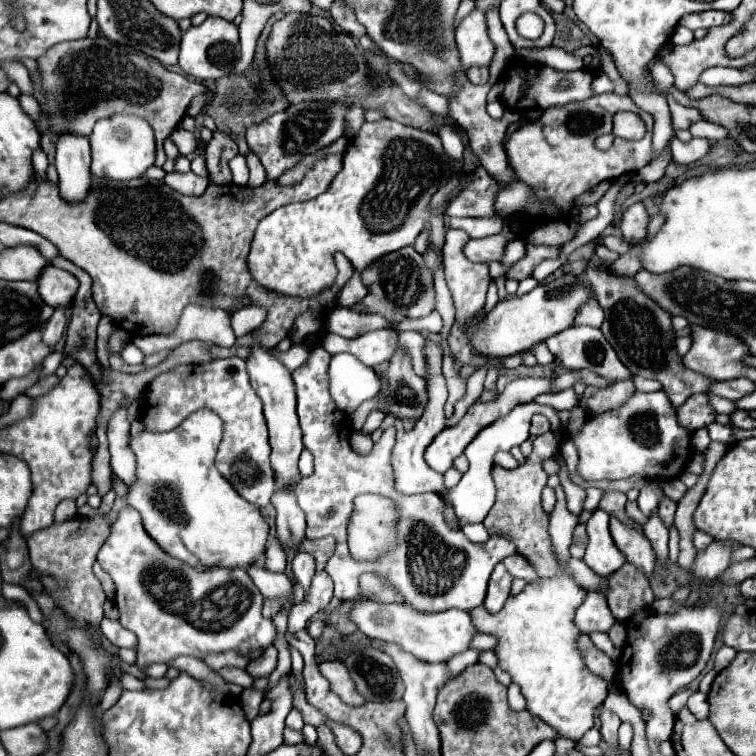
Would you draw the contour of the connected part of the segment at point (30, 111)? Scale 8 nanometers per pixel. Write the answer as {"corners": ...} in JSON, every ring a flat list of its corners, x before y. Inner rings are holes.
{"corners":[[25,94,19,96,19,102,21,102,21,108,25,110,25,114,27,114,27,116,35,122,35,126,39,128,39,116,41,116,39,102,37,102,33,96,25,96]]}

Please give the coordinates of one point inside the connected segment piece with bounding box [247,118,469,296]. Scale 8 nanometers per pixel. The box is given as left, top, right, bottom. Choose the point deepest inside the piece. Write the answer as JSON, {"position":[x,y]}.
{"position":[380,201]}

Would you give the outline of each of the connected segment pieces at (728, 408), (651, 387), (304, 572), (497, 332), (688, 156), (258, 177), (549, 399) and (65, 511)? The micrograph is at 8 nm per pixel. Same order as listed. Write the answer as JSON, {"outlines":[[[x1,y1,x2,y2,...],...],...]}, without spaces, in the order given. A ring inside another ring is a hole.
{"outlines":[[[707,394,707,400,709,400,709,406,717,412,717,414,733,414,735,410,737,410,737,406,735,406,735,402,731,402,731,400,725,400,725,398,721,398,721,396,717,396,717,394]],[[637,376,637,378,635,378,635,388,637,388,639,392,655,392,655,390,661,390,661,384,655,382,655,380,645,380,645,378]],[[297,552,293,558,293,574,303,590,307,590,307,584,311,584,311,576,315,574,315,558,309,552]],[[565,274,557,280,535,286,529,294,521,298,513,296,499,302,489,314,483,316,481,322,477,322,469,330,469,340,479,354,493,356,493,358,505,358,505,356,531,350,535,344,571,328,579,308,589,298,593,298,591,284,583,276]],[[675,138,671,142,671,152,675,154,673,164,691,164,691,162,703,158,709,152,709,148,711,148,711,144,707,138,693,138,687,144,683,144,681,140]],[[249,154,247,164,249,164,249,172,251,172,251,176,249,176,249,186,255,188,255,186,263,184,263,182,267,180,267,174,265,174,265,168,261,166,261,162,259,162,253,154]],[[573,388,563,390,556,394,541,394,534,401,542,405,551,406,557,411,571,410,579,404,579,399]],[[63,500,55,510,55,522,67,522,77,518,77,506,73,500]]]}

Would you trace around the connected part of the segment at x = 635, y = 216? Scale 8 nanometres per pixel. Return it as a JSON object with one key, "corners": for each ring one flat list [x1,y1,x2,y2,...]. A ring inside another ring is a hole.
{"corners":[[635,202,629,206,621,218,619,228,625,232,623,240,629,244,639,244,643,236,647,234,647,224,649,224,649,214,643,206,643,202]]}

